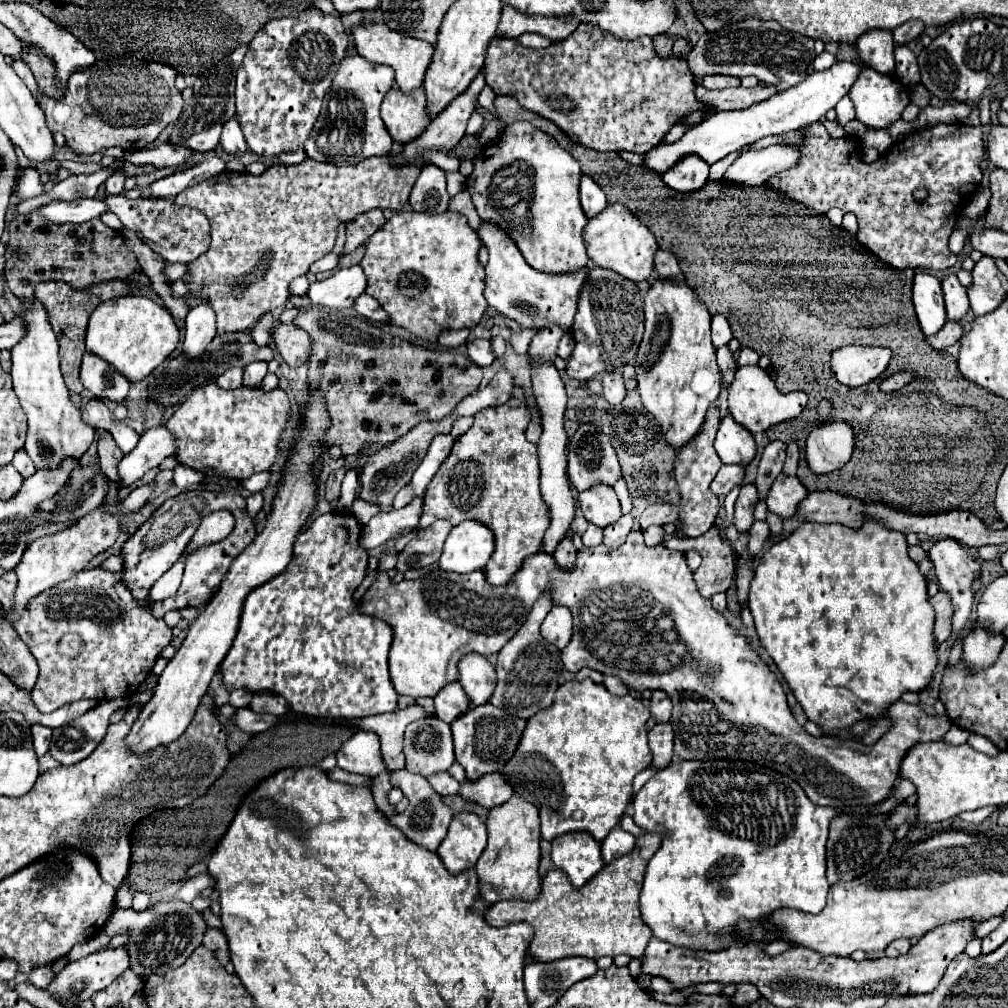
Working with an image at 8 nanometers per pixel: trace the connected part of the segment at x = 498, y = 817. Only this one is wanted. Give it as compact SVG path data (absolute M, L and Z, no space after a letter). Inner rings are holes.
M518 795L510 801L494 807L486 819L488 825L488 847L478 859L480 893L486 903L502 899L536 899L542 889L540 867L540 813L538 807Z

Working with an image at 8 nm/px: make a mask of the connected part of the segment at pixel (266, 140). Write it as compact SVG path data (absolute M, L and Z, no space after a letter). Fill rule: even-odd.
M316 7L296 17L280 17L268 21L256 33L236 75L236 117L242 125L248 147L258 157L278 157L282 151L292 151L300 147L310 137L314 121L318 119L324 103L324 95L332 85L332 77L338 71L346 47L348 37L340 17L326 15Z

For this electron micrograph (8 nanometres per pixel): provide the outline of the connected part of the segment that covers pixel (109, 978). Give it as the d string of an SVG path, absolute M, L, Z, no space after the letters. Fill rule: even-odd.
M116 947L116 949L100 949L92 955L86 955L78 961L70 961L62 973L58 973L52 981L52 985L48 987L48 993L52 993L56 999L66 997L66 999L90 999L92 993L106 989L122 971L126 971L130 967L130 957L128 957L128 947Z

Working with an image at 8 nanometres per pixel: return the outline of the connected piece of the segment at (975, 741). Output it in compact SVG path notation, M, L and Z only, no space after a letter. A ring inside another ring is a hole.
M970 733L970 737L968 737L968 745L970 745L972 749L982 751L982 753L988 753L988 755L998 753L998 747L994 747L994 743L990 743L988 737L982 737L982 735L974 735L974 733Z

